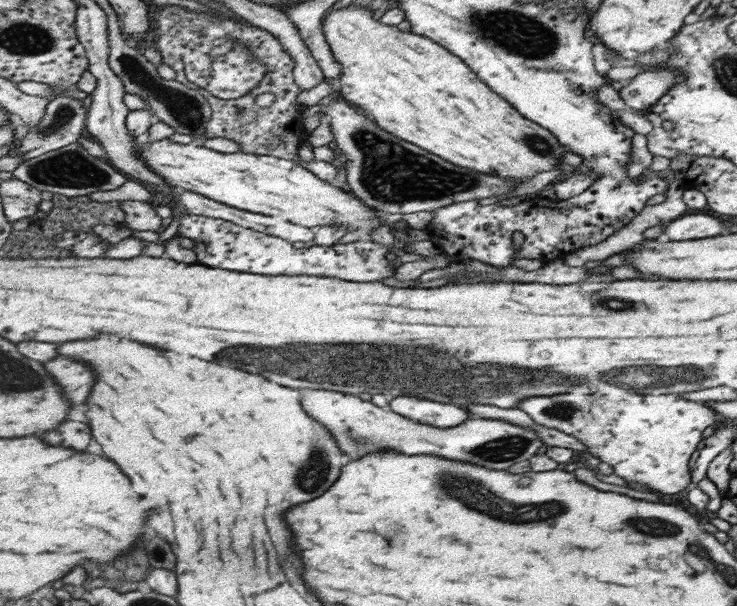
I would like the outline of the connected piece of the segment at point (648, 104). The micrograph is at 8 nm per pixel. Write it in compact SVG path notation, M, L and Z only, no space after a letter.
M671 67L657 71L643 71L620 89L620 96L631 109L647 111L653 109L657 100L660 100L671 86L683 80L685 75L675 73Z

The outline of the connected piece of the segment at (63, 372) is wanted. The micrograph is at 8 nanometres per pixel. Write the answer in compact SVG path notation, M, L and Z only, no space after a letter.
M59 356L47 364L49 372L59 380L65 394L73 404L81 404L89 398L91 388L97 384L97 372L89 364L81 360L73 360L69 356Z

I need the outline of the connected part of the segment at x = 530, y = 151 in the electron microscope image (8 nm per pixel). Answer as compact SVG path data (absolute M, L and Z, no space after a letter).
M347 6L347 8L337 8L337 10L330 10L326 13L324 20L322 21L325 37L327 42L331 45L331 50L335 53L335 59L343 65L343 74L339 76L337 83L340 86L337 97L343 98L349 101L352 105L363 109L365 112L370 112L370 116L376 120L380 128L383 128L391 135L399 135L399 138L407 140L407 142L419 145L419 147L435 153L437 156L441 156L444 160L450 161L452 164L458 165L462 168L469 168L477 170L477 172L487 172L487 174L493 174L493 176L507 176L507 180L529 180L533 176L537 176L539 172L551 172L551 170L561 170L563 166L563 158L568 154L569 149L559 141L553 133L547 128L543 128L535 122L531 122L528 118L525 118L523 114L517 112L517 108L513 108L505 98L501 98L497 92L493 92L484 80L479 78L478 74L475 74L466 61L461 57L455 55L450 49L445 48L441 44L437 44L431 38L427 36L419 36L415 32L401 31L396 26L391 24L385 24L381 22L381 19L375 17L375 12L367 6Z

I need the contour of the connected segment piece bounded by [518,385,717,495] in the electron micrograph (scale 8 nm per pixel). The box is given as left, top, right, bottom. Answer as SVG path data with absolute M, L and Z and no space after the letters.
M611 385L611 388L588 388L591 396L583 396L583 394L555 394L553 396L537 396L533 398L527 398L523 400L518 407L529 413L529 416L537 422L546 427L556 428L563 432L569 433L575 438L583 441L587 445L587 453L594 458L601 458L603 462L606 462L614 469L614 474L625 479L627 482L641 483L645 487L649 487L652 492L660 492L662 494L672 494L681 492L690 483L690 467L692 465L692 459L695 452L699 449L699 442L703 440L701 438L701 432L708 426L711 426L714 422L717 422L717 416L715 411L709 408L709 405L703 403L696 403L695 401L685 400L682 396L665 393L664 395L642 395L637 393L631 393L630 389L619 388Z

